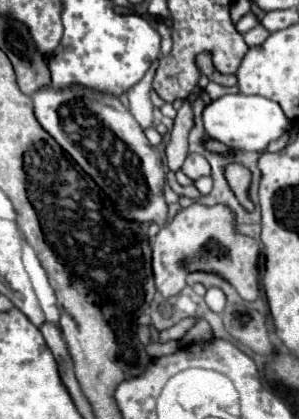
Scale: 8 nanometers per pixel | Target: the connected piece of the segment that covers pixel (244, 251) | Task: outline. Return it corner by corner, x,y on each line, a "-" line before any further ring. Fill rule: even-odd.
191,204
181,208
173,220
161,226
159,234
153,238
153,270
155,286
163,296
175,296
185,288
185,278
189,272
211,272
227,280
237,294
253,302
259,296
259,246
253,238
243,236
235,228
235,212
229,206
215,204

